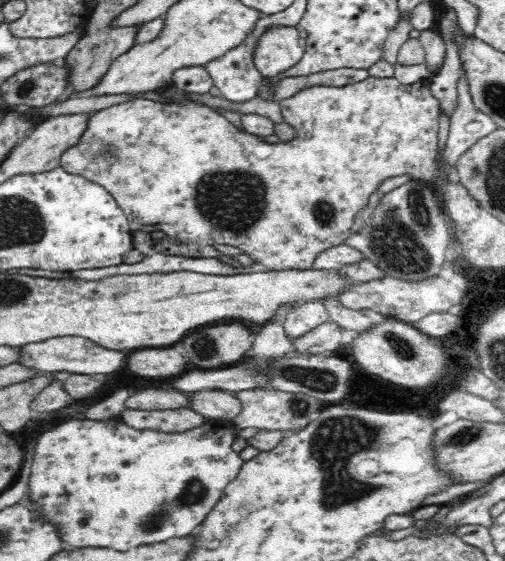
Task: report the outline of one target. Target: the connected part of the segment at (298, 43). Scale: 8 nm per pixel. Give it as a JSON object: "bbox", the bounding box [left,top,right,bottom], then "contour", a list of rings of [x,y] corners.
{"bbox":[253,26,306,78],"contour":[[[271,26],[253,48],[255,67],[264,78],[279,75],[303,59],[306,44],[297,26]]]}

